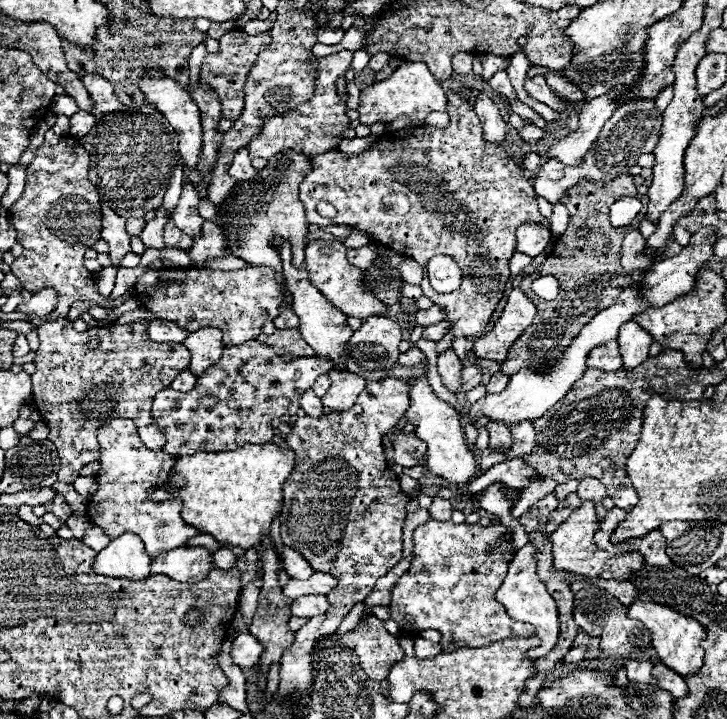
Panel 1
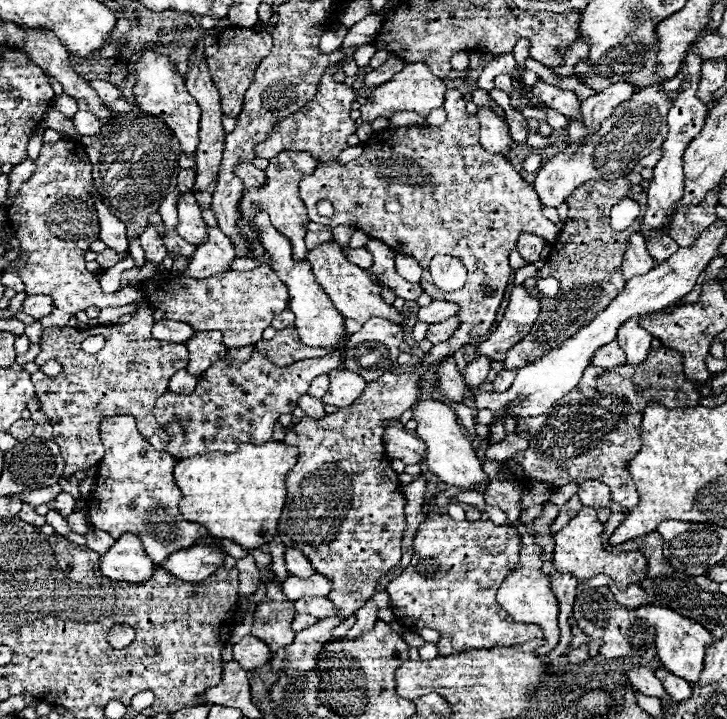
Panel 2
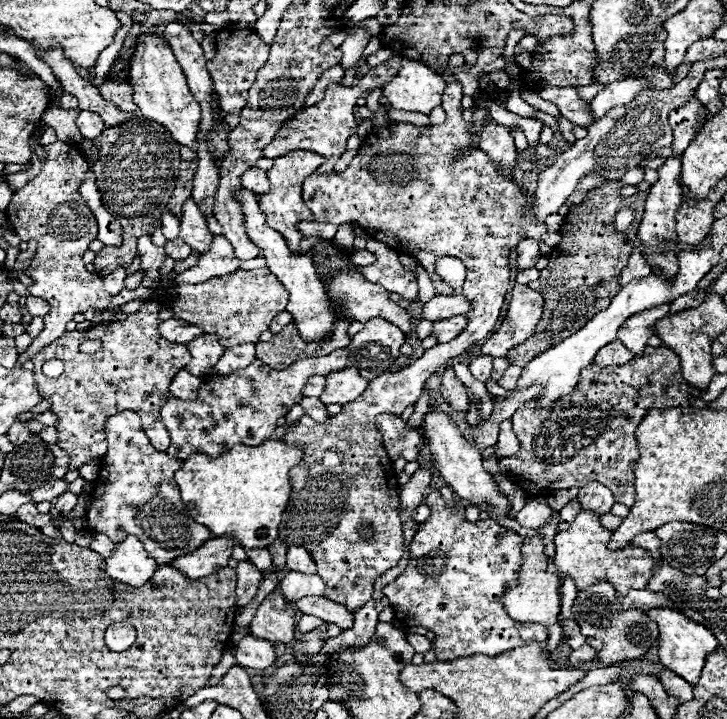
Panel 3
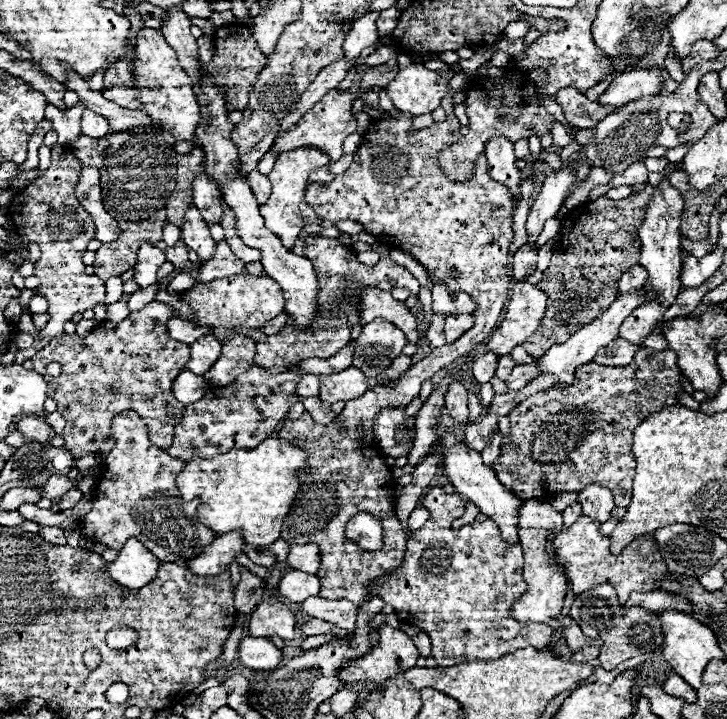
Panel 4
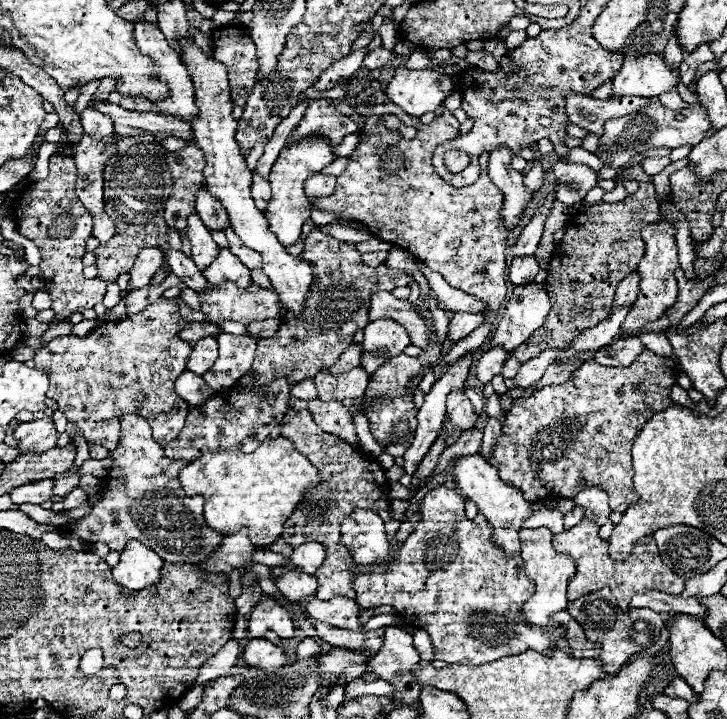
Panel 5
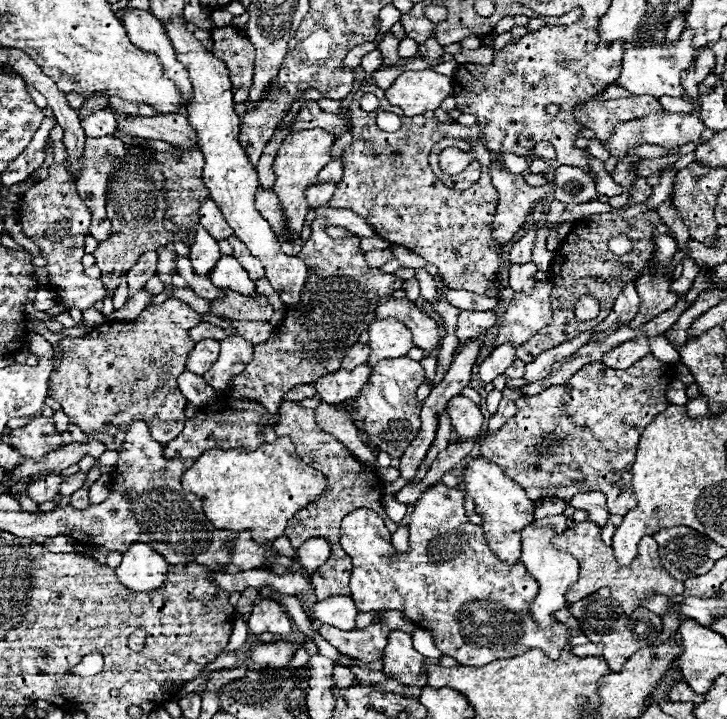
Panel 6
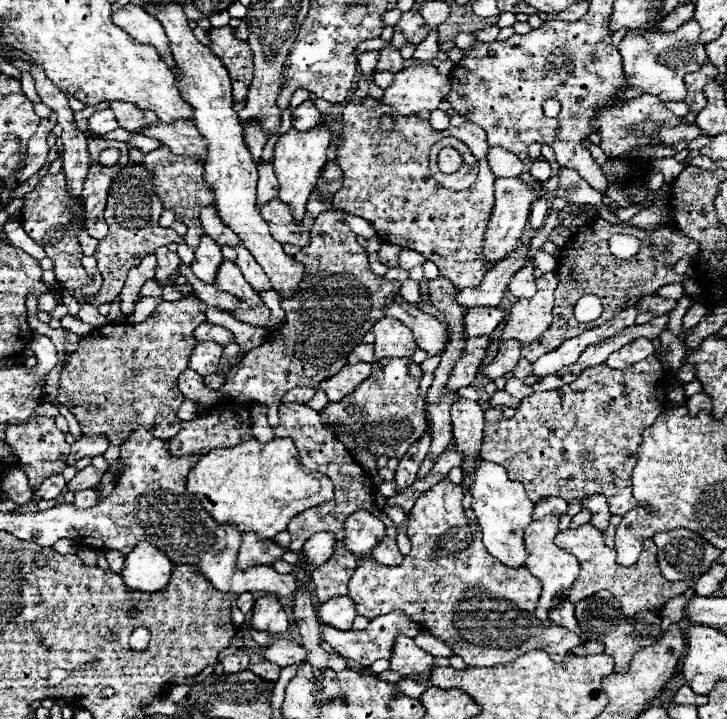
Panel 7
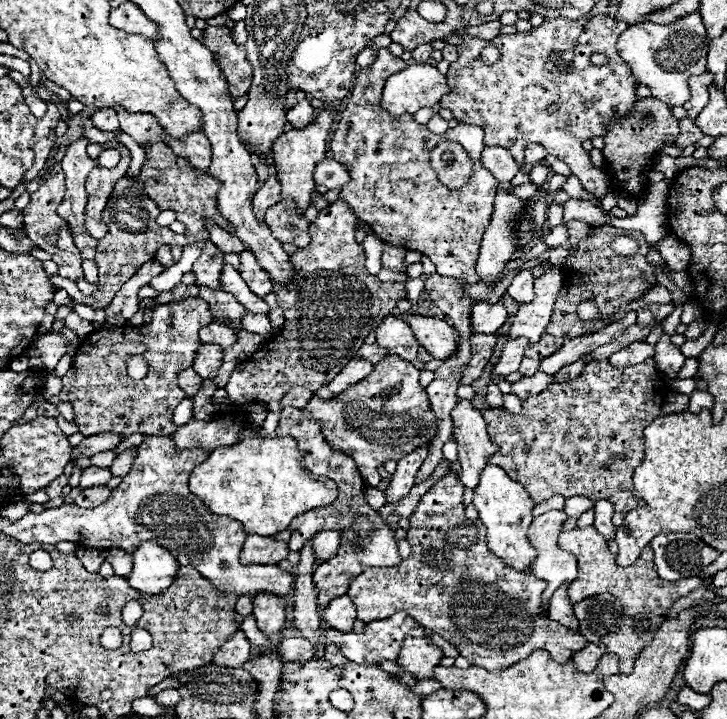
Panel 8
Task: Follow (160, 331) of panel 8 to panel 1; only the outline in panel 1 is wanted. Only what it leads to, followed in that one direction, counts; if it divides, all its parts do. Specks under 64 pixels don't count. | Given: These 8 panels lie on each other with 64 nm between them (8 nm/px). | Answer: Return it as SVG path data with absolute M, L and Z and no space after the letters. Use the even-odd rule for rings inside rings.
M58 318L54 322L46 322L38 326L40 336L40 348L36 350L34 366L36 372L32 374L32 398L36 404L36 410L40 412L42 420L50 428L50 440L54 442L58 456L60 456L60 470L58 480L72 484L78 478L78 472L82 466L98 460L100 446L96 440L96 432L102 424L106 424L112 418L128 418L134 420L138 426L142 442L152 448L154 452L160 452L164 448L164 434L156 428L156 422L150 416L152 400L160 388L168 388L172 378L176 378L182 370L190 366L190 352L184 348L184 344L156 344L154 340L148 340L146 328L148 320L132 322L132 324L102 324L98 328L90 328L86 332L78 332L68 318ZM98 338L100 344L90 350L88 340Z

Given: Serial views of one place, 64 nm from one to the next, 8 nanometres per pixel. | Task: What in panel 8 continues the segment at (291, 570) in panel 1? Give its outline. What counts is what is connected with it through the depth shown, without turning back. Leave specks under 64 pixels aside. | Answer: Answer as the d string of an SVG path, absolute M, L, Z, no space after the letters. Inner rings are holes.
M336 530L318 532L312 538L312 550L314 550L314 556L318 562L330 560L336 554L338 546L340 546L340 532L336 532Z

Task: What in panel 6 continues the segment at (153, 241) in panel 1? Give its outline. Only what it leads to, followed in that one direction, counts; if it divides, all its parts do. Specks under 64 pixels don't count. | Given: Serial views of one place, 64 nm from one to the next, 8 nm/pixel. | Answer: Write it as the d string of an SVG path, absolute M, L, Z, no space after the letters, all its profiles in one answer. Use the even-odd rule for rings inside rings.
M144 252L138 262L128 270L128 290L132 296L136 290L144 288L144 284L156 274L156 264L158 264L158 252Z

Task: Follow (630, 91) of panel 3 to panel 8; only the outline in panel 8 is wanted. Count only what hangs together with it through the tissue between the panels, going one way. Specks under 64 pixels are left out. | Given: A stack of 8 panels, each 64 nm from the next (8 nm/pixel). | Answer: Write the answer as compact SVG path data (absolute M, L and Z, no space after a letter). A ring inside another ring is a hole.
M698 12L676 20L674 24L636 24L622 32L618 38L618 54L628 64L636 84L644 84L650 88L652 96L662 100L668 106L682 106L688 96L688 78L700 76L706 70L706 54L708 54L710 40L706 38L706 30Z

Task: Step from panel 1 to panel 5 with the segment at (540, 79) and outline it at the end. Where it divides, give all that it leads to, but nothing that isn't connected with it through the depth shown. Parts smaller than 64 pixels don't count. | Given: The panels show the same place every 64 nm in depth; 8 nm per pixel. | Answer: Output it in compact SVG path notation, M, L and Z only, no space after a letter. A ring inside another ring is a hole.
M568 92L564 102L566 102L566 116L572 124L578 124L580 128L586 128L588 132L600 136L604 120L636 112L648 100L638 96L624 96L624 100L596 100L576 92Z

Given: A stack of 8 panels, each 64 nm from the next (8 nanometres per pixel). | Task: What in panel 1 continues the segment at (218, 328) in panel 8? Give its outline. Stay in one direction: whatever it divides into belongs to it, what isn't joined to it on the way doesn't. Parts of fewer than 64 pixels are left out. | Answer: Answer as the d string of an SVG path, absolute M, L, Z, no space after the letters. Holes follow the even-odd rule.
M150 320L148 322L148 336L150 340L156 340L156 342L184 342L184 338L188 336L190 332L178 328L176 324L172 322L166 322L166 320Z

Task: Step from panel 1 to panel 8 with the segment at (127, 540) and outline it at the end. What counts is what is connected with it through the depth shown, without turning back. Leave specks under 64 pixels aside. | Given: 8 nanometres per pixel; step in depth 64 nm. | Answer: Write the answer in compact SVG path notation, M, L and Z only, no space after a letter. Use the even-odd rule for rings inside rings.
M142 542L132 556L132 572L126 576L132 588L142 594L158 594L172 584L178 572L178 560L166 548L154 542Z

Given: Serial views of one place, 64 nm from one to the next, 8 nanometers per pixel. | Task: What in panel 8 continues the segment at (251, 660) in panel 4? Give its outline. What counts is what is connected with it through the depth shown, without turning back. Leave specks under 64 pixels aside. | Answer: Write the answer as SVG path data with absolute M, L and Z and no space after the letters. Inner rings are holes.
M304 638L282 640L276 648L276 654L282 662L306 662L314 656L314 646Z

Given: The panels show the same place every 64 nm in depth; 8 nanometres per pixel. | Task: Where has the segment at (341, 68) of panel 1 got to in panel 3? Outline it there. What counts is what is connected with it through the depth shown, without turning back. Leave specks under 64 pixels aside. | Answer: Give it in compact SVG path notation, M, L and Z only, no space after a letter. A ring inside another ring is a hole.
M394 56L386 62L382 62L376 68L370 68L370 72L356 84L356 86L342 86L342 84L328 84L324 98L308 108L304 108L300 114L296 114L292 120L286 120L280 130L276 132L274 140L264 148L264 158L276 158L280 154L286 154L290 150L310 150L316 152L320 156L324 156L324 164L320 168L328 168L332 170L336 160L346 152L346 140L350 136L356 134L356 118L354 118L354 106L356 100L366 92L366 90L374 90L374 88L382 88L384 84L388 84L396 72L400 72L402 66L402 58Z

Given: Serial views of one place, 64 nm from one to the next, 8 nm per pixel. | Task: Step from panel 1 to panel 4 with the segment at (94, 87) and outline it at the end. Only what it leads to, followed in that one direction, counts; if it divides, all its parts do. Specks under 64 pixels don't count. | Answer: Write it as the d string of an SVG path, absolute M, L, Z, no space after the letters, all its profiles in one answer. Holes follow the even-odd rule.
M112 86L112 88L104 88L102 90L104 98L120 104L122 108L140 108L140 102L136 100L136 88L130 88L130 86Z

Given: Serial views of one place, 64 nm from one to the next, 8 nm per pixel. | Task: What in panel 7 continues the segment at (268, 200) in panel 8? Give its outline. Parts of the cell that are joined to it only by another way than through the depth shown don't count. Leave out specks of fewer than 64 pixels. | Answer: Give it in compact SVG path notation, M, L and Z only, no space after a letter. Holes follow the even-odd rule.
M264 162L258 166L258 172L260 172L260 178L258 178L258 206L276 198L276 192L278 192L278 180L274 176L273 165L270 162Z

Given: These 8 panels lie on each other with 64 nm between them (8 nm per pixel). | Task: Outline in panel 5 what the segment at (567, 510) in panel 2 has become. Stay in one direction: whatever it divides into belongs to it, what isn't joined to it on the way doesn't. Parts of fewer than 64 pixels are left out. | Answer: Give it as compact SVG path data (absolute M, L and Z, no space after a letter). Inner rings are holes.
M574 506L566 516L564 516L564 528L568 530L568 528L572 528L572 526L576 526L580 520L584 518L584 510L580 508L580 506Z

